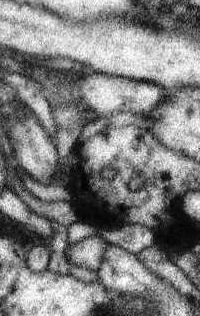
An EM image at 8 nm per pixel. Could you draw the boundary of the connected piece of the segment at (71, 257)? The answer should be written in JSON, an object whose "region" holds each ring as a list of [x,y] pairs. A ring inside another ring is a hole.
{"region":[[[88,236],[66,246],[67,262],[72,266],[96,270],[101,262],[106,242],[99,236]]]}

